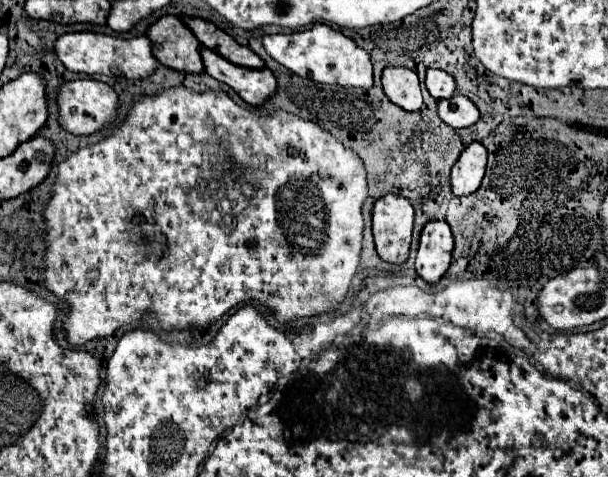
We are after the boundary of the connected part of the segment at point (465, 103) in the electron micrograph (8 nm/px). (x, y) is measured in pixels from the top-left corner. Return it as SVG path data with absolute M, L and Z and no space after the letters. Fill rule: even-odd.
M454 93L454 97L450 99L438 101L438 115L446 125L454 129L470 127L480 119L478 107L468 97L458 95L458 93Z

